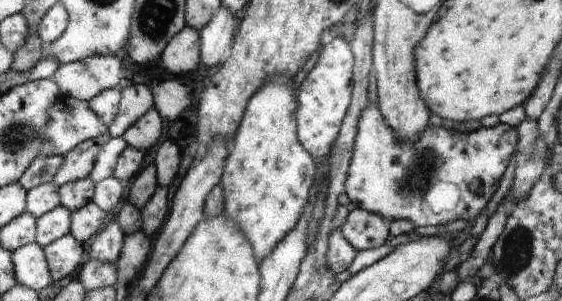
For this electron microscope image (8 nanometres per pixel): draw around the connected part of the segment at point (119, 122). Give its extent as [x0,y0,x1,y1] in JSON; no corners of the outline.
[107,84,153,137]

